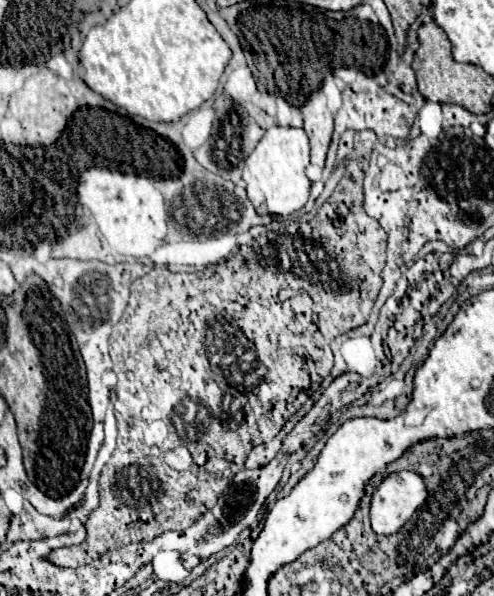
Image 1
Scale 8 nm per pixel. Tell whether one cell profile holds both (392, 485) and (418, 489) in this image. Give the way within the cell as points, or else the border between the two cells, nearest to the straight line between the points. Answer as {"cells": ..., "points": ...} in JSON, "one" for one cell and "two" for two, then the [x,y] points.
{"cells":"one","points":[[405,488]]}

